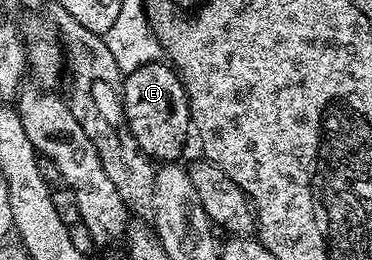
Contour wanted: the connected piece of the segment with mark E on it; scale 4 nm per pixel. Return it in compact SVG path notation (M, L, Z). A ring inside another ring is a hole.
M160 60L124 75L123 85L125 91L121 101L125 104L125 123L141 151L158 163L176 163L180 159L177 157L185 150L189 134L191 138L189 97L185 95L185 85L177 71Z

